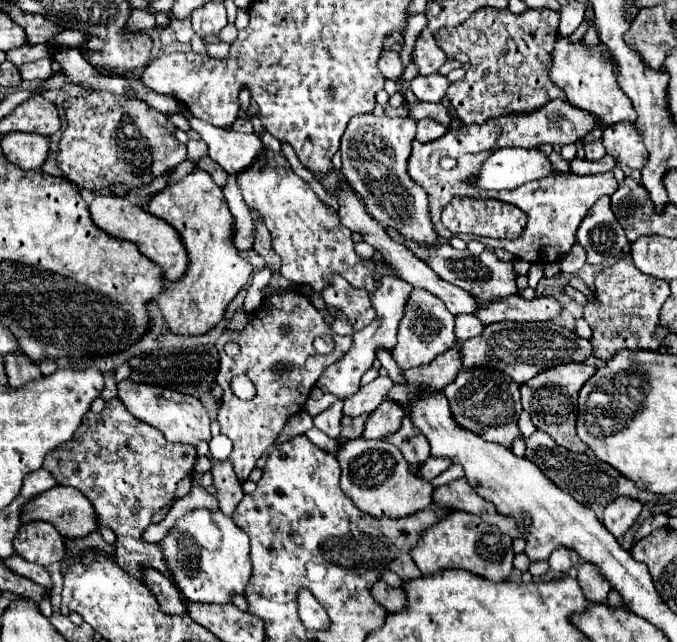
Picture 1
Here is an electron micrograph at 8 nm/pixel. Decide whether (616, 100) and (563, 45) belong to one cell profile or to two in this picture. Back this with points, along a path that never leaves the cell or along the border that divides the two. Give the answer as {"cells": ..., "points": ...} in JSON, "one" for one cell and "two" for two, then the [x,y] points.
{"cells":"one","points":[[586,77],[565,67]]}

